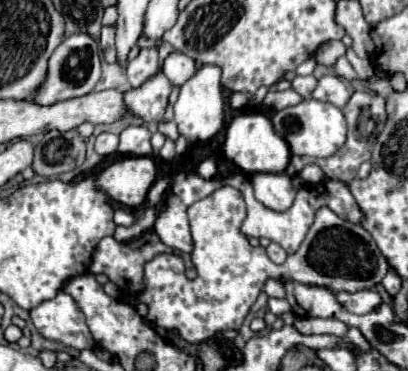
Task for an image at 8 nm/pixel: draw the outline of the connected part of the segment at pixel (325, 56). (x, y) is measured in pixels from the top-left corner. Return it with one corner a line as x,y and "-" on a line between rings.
326,41
324,45
320,45
320,49
316,51
316,61
322,65
332,67
336,63
338,57
342,57
346,53
346,45
342,41

